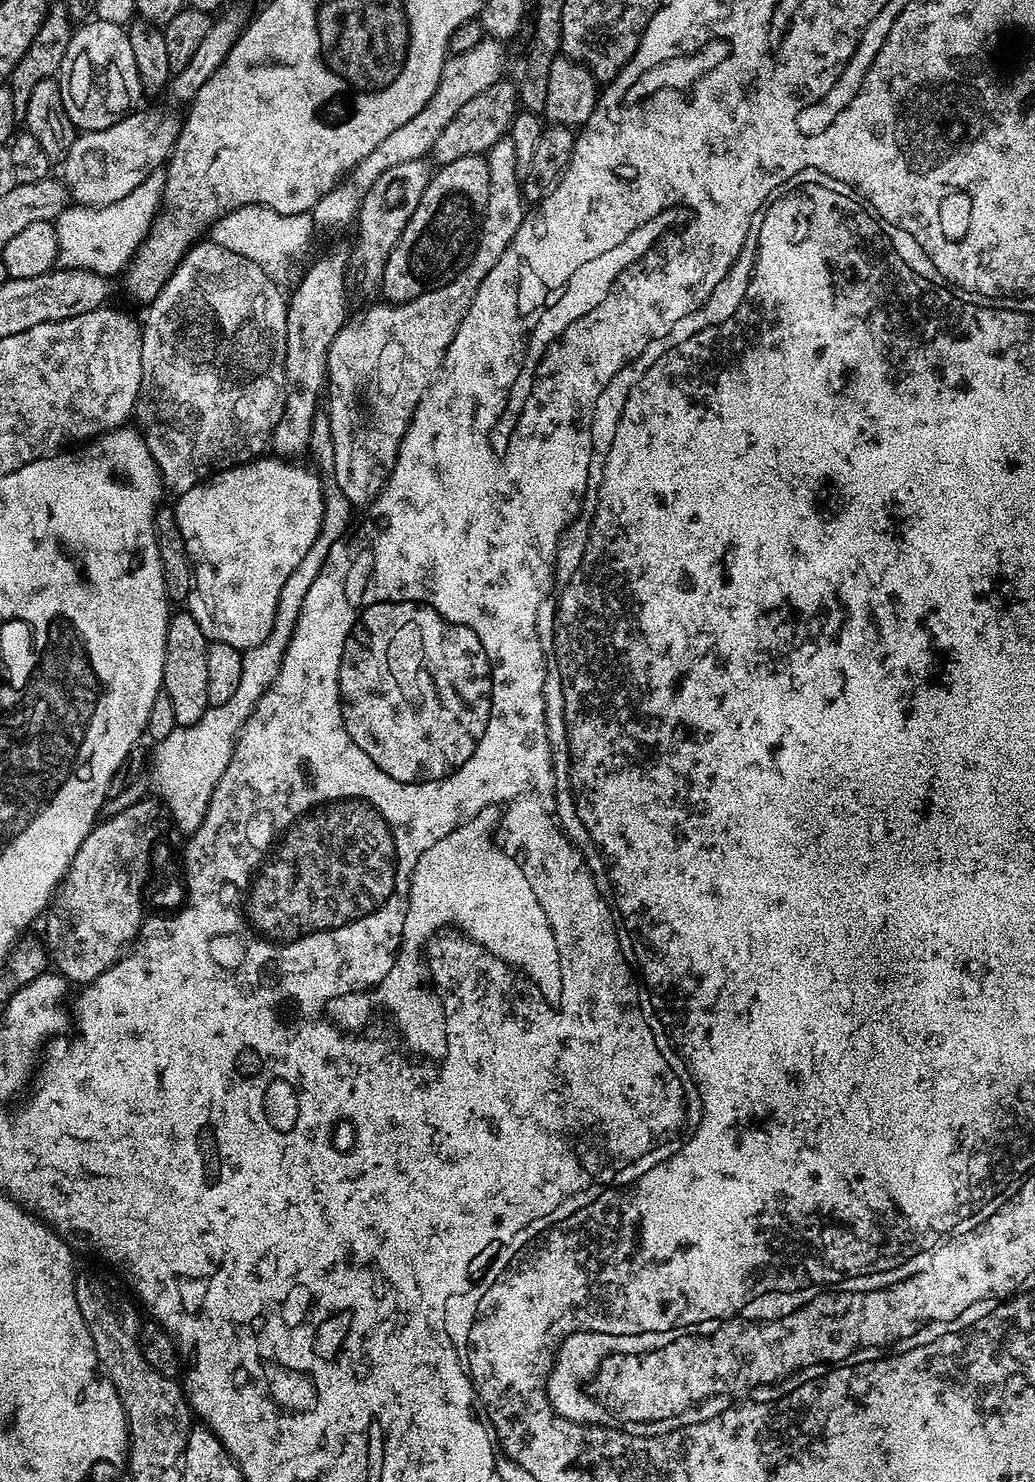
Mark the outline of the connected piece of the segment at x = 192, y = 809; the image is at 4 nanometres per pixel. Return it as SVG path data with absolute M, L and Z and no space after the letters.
M332 486L325 491L322 530L318 530L314 546L310 546L302 562L298 562L298 570L294 570L294 574L290 574L290 578L286 578L286 583L282 586L270 634L263 642L258 642L258 646L243 649L242 679L238 682L238 690L230 698L230 702L222 702L222 706L217 708L209 706L206 714L198 718L198 722L185 728L177 726L155 745L156 752L154 748L150 756L150 780L154 785L155 795L162 801L171 823L173 820L177 830L184 832L183 834L196 832L202 824L202 818L206 818L214 786L222 778L222 774L226 774L226 766L230 766L236 737L244 729L245 722L255 710L262 694L266 694L274 678L278 678L278 670L282 670L282 658L286 658L286 646L290 646L290 638L294 634L298 614L302 614L302 604L306 602L310 585L313 584L314 578L318 578L326 562L326 554L330 554L330 546L343 540L349 531L353 523L352 512L354 505L346 498L346 494L342 494L342 490Z

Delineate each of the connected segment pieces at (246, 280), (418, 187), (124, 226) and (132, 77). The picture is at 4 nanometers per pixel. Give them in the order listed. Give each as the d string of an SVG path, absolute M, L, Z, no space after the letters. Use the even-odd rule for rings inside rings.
M197 242L185 253L182 262L174 270L174 274L162 286L162 290L147 305L148 321L142 324L142 382L140 393L136 399L134 420L144 433L144 441L160 468L160 477L169 493L179 494L190 490L225 468L235 468L237 464L247 464L265 455L272 443L274 426L278 426L278 418L282 418L282 410L286 406L286 314L288 302L281 285L276 284L250 258L242 258L242 254L234 254L234 250L226 250L226 246L211 242Z
M427 159L398 162L398 166L376 172L372 185L363 189L358 219L354 224L356 246L350 250L350 276L355 291L357 288L364 296L372 296L375 292L377 295L381 291L386 262L390 262L390 254L394 246L398 246L398 238L402 238L406 222L410 222L414 210L418 210L418 202L422 202L422 194L433 175L433 165Z
M163 171L150 174L141 184L134 186L126 198L118 198L118 202L110 202L101 208L65 208L54 221L60 251L59 267L85 268L87 272L105 278L112 278L115 272L123 273L156 221L156 213L160 211L164 198L164 178Z
M92 18L73 31L58 79L64 91L62 102L66 106L66 114L77 129L85 132L114 126L114 122L141 107L142 89L138 66L134 66L134 50L130 50L127 31L114 22Z

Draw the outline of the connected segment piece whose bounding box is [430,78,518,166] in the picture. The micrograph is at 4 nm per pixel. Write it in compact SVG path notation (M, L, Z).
M501 78L494 82L494 86L486 86L482 94L470 98L454 118L450 118L446 130L438 134L430 153L431 159L437 165L443 166L450 162L458 162L458 158L467 156L484 156L492 147L494 142L505 139L509 135L509 128L512 127L512 120L518 111L518 88L508 78Z

